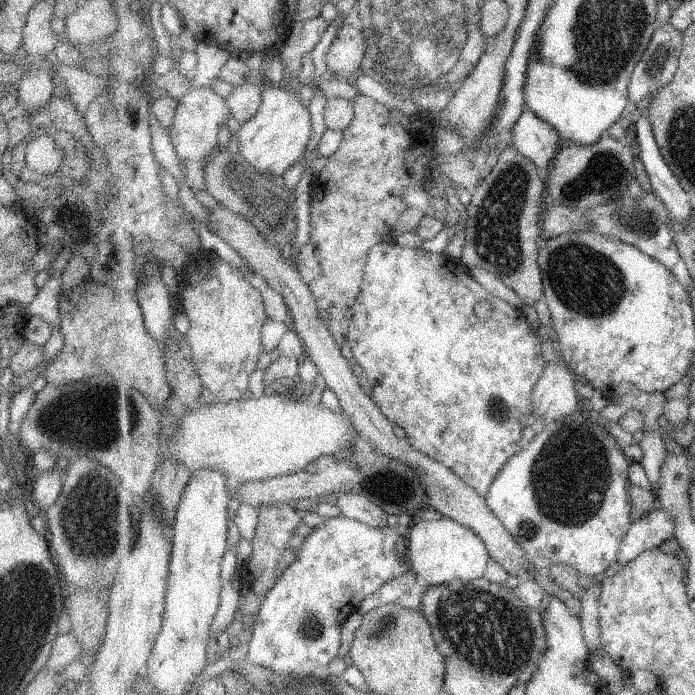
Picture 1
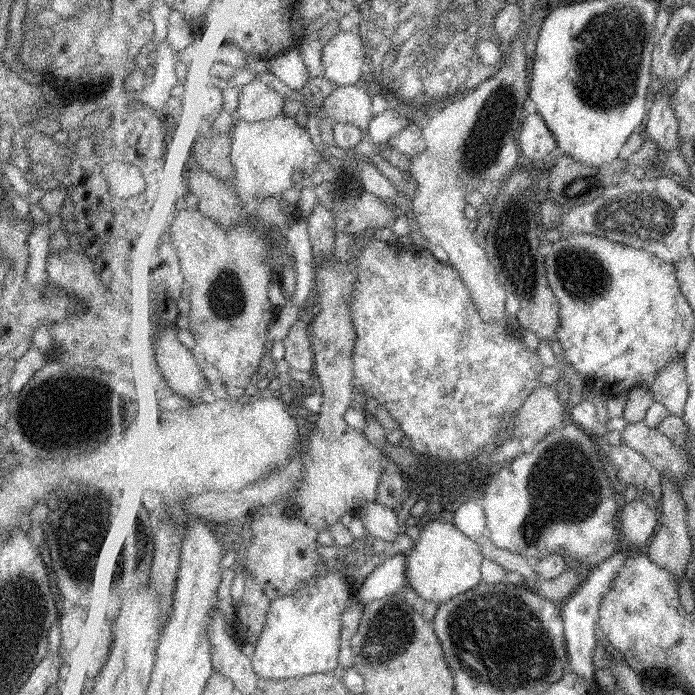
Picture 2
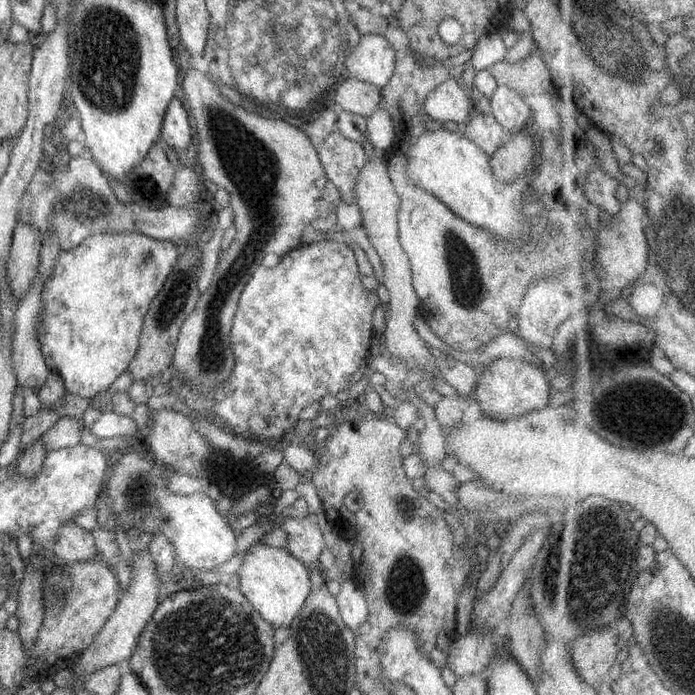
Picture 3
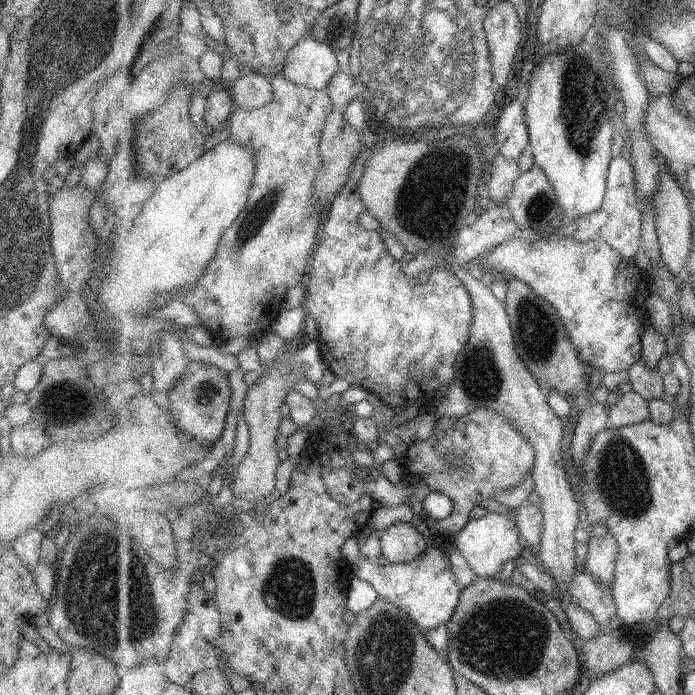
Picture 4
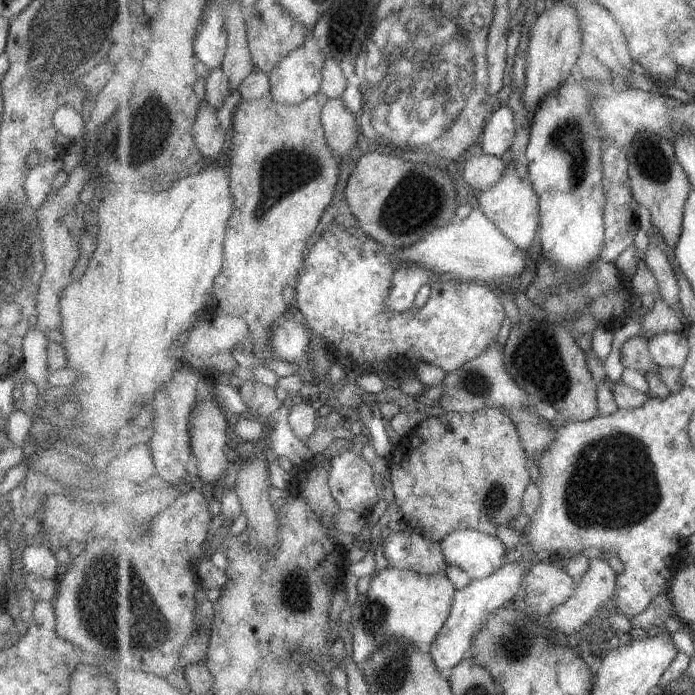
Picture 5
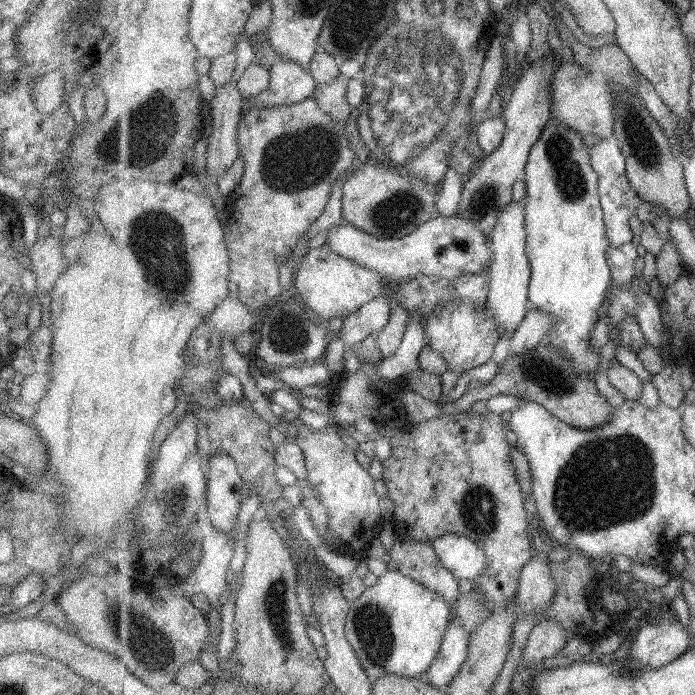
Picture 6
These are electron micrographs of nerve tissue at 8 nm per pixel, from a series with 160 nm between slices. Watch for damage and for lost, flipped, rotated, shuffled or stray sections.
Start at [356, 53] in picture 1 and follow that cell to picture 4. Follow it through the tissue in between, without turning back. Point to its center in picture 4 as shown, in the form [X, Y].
[313, 63]

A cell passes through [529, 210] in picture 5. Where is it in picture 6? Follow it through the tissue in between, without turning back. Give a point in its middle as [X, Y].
[511, 277]

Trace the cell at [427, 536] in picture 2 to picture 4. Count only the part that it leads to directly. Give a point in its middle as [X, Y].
[426, 588]

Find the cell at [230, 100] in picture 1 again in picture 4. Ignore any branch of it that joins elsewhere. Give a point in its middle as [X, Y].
[253, 91]

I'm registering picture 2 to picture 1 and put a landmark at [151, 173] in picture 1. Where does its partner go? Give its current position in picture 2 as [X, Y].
[145, 171]

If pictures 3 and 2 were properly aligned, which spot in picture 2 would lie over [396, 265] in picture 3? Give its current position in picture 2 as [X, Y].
[306, 266]

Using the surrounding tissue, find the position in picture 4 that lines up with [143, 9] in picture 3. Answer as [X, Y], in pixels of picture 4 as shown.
[555, 21]

